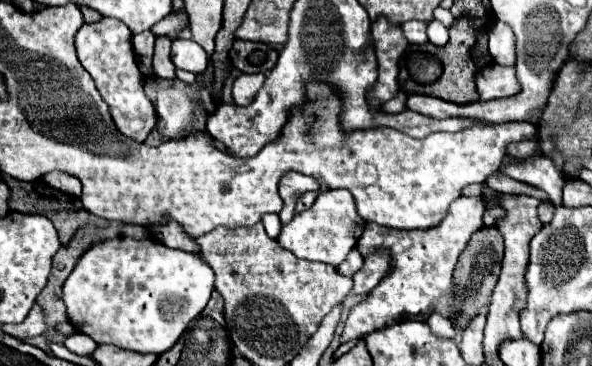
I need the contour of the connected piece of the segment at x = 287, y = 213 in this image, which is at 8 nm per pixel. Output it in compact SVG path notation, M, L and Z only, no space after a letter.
M288 172L280 180L280 196L284 200L284 208L280 212L282 224L288 224L292 220L296 200L300 198L302 192L310 192L310 190L320 190L320 182L316 178L310 178L310 176L298 174L298 172Z

